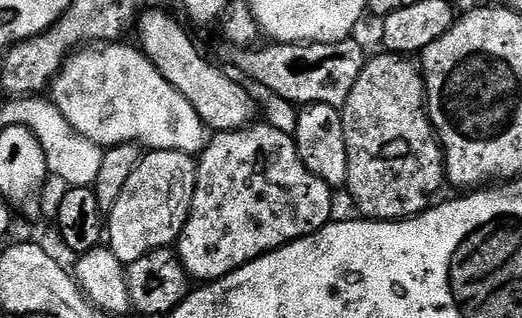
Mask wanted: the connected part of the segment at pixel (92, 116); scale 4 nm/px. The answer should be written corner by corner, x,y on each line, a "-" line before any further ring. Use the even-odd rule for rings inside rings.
111,42
103,43
101,46
86,46
66,56
57,76
55,76
52,83
49,85
49,99
60,110
60,114
64,114
64,118
72,125
77,135
83,136
83,138
90,140
97,146
107,148
118,147
122,144
135,144
149,151
178,152
193,156
199,155
208,143
208,129
206,125
202,123
200,114
196,114
192,102
188,102
188,98
181,96
178,91
159,74
158,67
155,66
141,50
134,46
129,48
128,45
122,43
123,42

